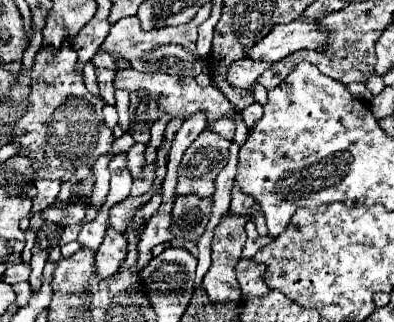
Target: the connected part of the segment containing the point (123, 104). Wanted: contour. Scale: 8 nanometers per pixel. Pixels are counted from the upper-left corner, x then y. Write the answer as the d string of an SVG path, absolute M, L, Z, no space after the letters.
M115 90L115 107L119 116L119 128L123 130L123 134L129 134L129 124L131 124L129 115L129 92L126 90Z

